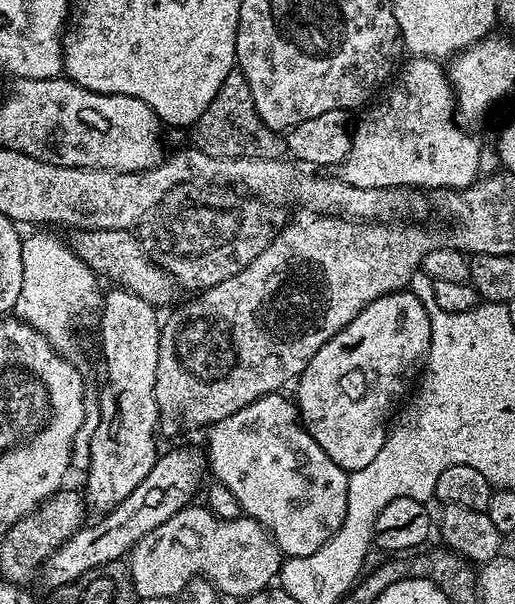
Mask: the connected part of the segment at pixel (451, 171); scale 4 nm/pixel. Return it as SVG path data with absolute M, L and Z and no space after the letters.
M426 56L405 59L387 88L388 93L380 101L377 99L375 103L365 107L359 113L361 114L360 121L357 124L355 121L352 128L350 154L346 154L344 163L338 168L339 178L350 186L362 186L363 188L407 188L409 190L452 188L448 190L459 190L471 186L482 172L480 144L474 137L467 136L459 128L461 125L454 119L457 115L456 95L452 90L452 84L448 81L445 65L439 59Z

